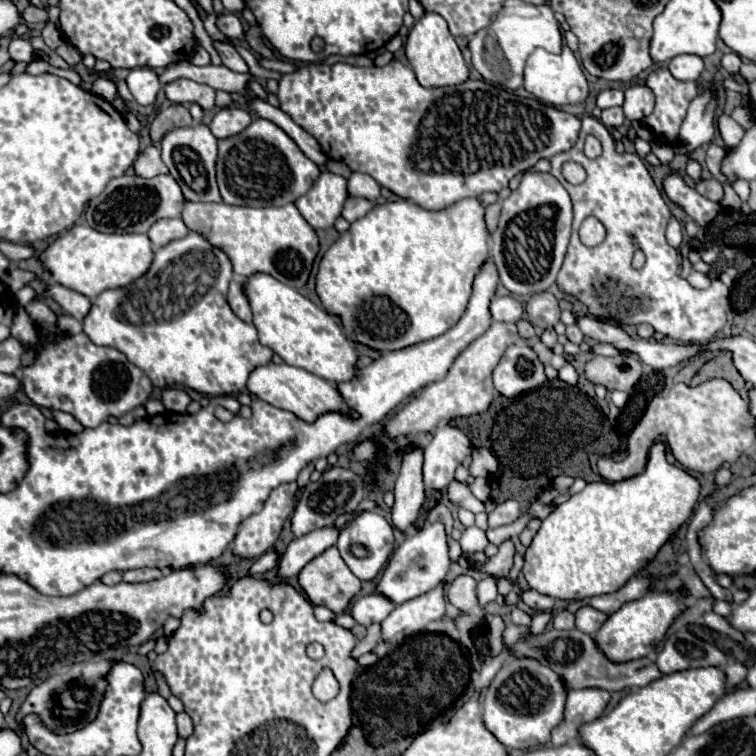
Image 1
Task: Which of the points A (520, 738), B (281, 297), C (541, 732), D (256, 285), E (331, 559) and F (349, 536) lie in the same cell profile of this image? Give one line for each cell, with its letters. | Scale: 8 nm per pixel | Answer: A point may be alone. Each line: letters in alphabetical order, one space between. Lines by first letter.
A C
B D
E
F

